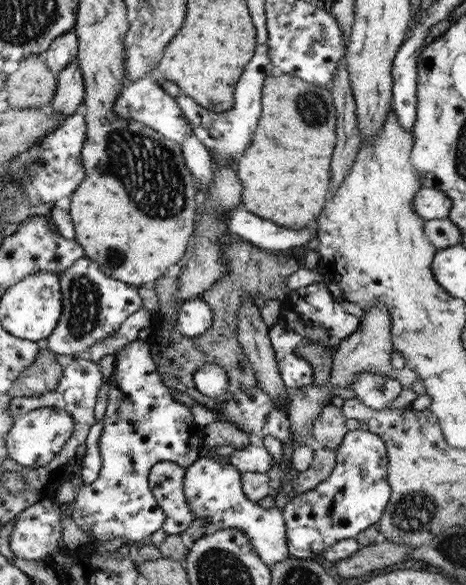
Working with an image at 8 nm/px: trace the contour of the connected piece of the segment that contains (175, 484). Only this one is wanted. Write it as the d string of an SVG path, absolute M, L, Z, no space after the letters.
M174 461L156 463L149 474L152 495L158 507L166 515L161 528L167 535L176 535L186 531L196 519L194 511L186 503L184 475L185 469Z

